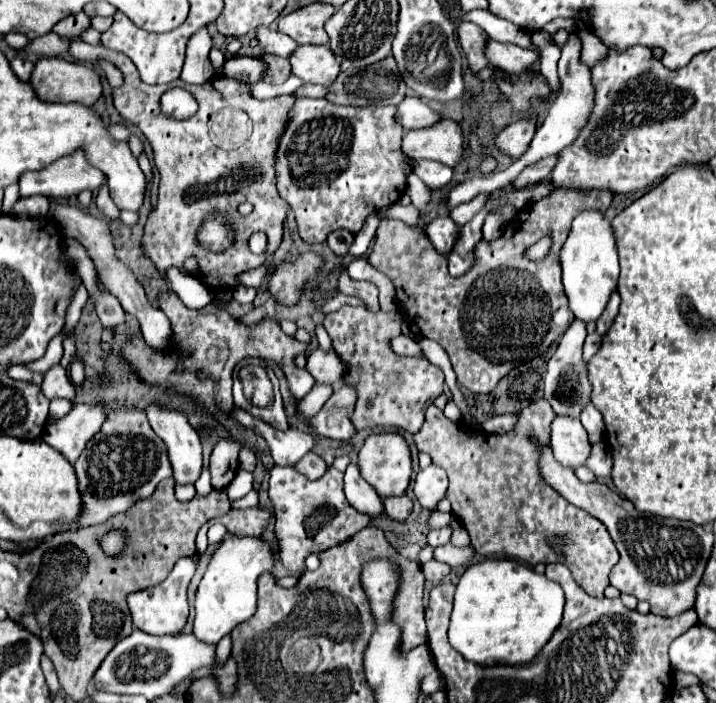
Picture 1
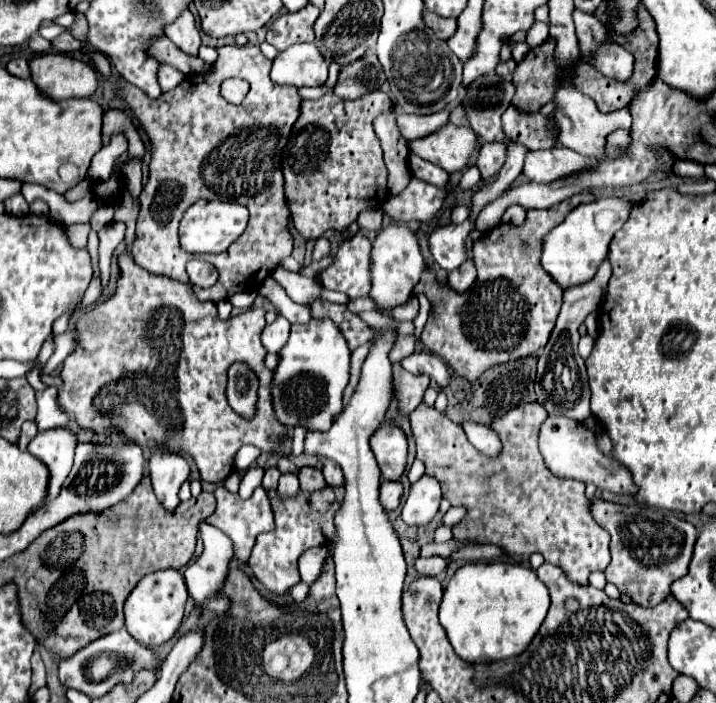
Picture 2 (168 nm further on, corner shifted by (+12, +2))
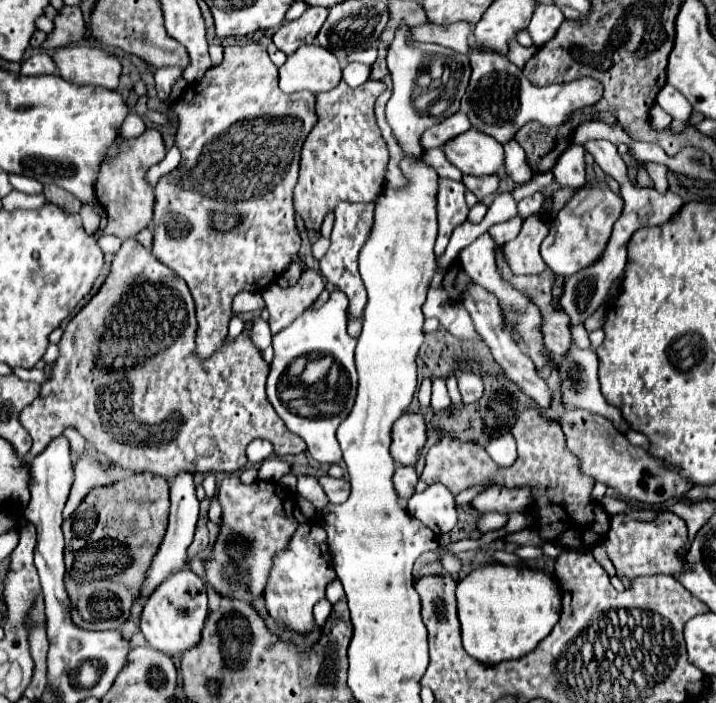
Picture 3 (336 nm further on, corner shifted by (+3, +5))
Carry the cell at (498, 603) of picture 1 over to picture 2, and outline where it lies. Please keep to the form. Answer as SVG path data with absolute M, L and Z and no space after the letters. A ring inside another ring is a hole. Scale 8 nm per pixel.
M468 563L456 571L444 589L440 623L460 659L486 663L516 657L526 651L546 619L550 597L532 569L516 563Z

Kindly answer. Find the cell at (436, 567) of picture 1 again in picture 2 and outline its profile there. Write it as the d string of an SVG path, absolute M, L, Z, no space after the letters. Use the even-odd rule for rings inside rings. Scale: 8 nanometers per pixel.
M420 557L416 561L416 569L422 573L422 575L428 575L428 577L436 577L440 575L444 569L446 569L446 561L442 557Z

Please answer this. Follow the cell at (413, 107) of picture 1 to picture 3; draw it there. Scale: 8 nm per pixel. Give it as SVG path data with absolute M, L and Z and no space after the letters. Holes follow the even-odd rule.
M455 112L453 116L441 120L441 124L435 124L433 128L427 128L423 134L421 134L421 146L425 150L429 148L437 148L437 146L443 146L447 140L455 138L457 134L469 130L471 124L469 124L469 118L463 114L463 112Z

